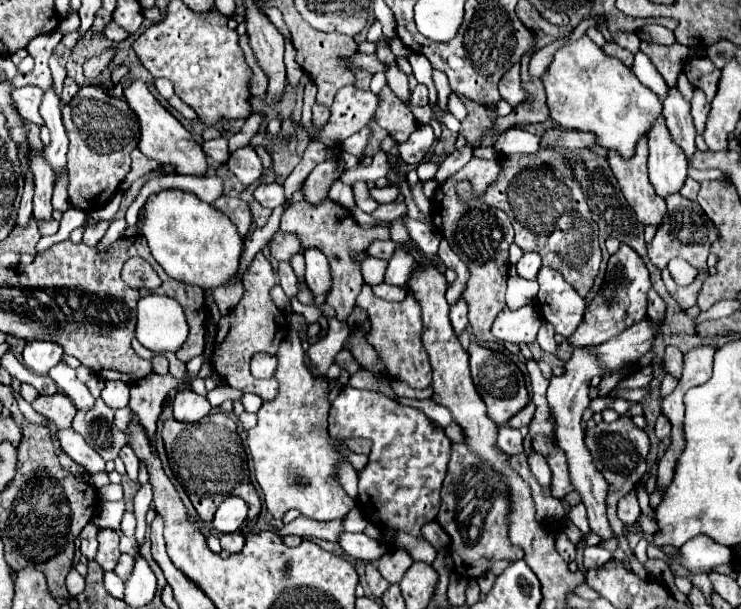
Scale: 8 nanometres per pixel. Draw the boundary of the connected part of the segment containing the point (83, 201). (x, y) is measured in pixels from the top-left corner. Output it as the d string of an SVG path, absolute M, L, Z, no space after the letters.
M88 84L78 90L72 102L62 106L62 118L70 138L70 204L74 208L102 208L116 194L120 182L130 172L130 152L140 140L138 116L124 98L110 96L104 86Z

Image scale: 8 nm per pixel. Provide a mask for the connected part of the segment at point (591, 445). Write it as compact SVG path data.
M620 416L620 420L616 420L612 424L600 422L600 424L592 426L592 428L586 428L584 442L586 442L586 448L590 450L590 456L592 456L594 466L602 472L602 476L608 482L606 516L608 516L608 522L610 522L612 532L616 536L620 536L624 532L624 524L616 516L616 504L618 504L620 498L624 498L642 480L642 474L648 472L648 466L646 466L646 454L648 454L648 448L650 448L648 436L646 436L644 430L640 430L632 422L632 418Z

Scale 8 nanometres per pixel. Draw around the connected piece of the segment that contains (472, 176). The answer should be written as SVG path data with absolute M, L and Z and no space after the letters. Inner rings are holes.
M472 158L464 168L460 168L454 176L450 176L446 182L438 186L438 190L432 196L432 224L434 228L442 234L442 238L448 240L450 248L468 264L470 278L466 282L466 290L462 292L462 298L468 304L468 320L472 326L472 334L480 342L492 342L490 326L492 318L500 312L500 306L506 304L504 292L506 292L506 280L508 280L508 248L514 242L514 230L510 224L510 218L502 212L496 210L480 198L484 194L484 188L496 180L500 174L500 162L498 160L482 160L482 158ZM460 180L468 180L472 184L472 192L476 192L476 198L468 202L460 202L456 194L456 184Z

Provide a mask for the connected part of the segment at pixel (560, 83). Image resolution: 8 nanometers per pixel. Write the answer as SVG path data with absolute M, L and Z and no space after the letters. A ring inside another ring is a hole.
M586 34L574 42L566 44L554 54L546 76L542 78L550 116L560 128L592 132L596 144L606 150L616 150L622 158L632 158L636 144L642 136L648 136L652 124L662 116L660 98L634 76L618 58L608 58L602 54Z

